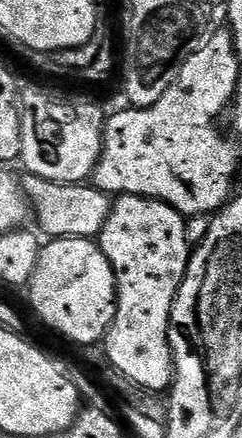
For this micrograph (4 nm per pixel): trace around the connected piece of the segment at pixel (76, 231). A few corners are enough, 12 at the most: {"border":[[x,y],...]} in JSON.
{"border":[[25,174],[39,230],[99,236],[113,200],[92,185]]}

